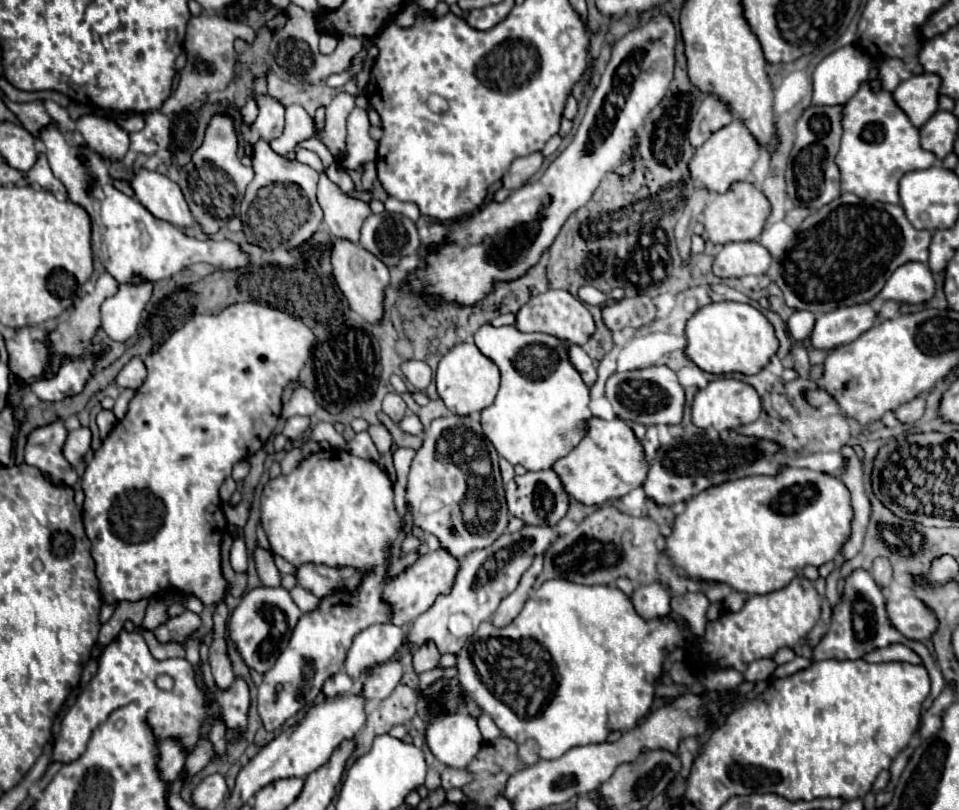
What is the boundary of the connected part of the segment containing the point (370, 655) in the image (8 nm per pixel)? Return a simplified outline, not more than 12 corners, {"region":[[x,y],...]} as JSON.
{"region":[[375,624],[353,638],[345,672],[353,680],[375,662],[391,658],[403,628]]}

